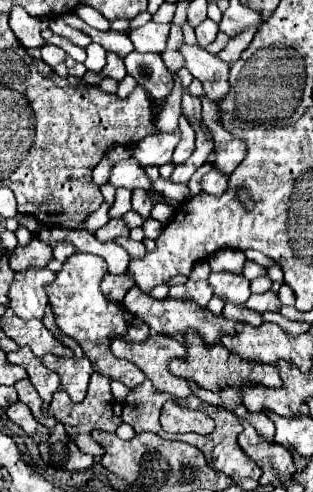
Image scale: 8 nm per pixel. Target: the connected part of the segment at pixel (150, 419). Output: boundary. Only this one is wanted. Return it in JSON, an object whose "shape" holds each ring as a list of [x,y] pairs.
{"shape":[[[145,380],[139,388],[131,390],[125,404],[123,404],[123,422],[131,424],[137,434],[141,432],[155,432],[163,436],[161,424],[159,424],[159,412],[165,400],[171,396],[167,392],[157,392],[151,384],[151,380]]]}

